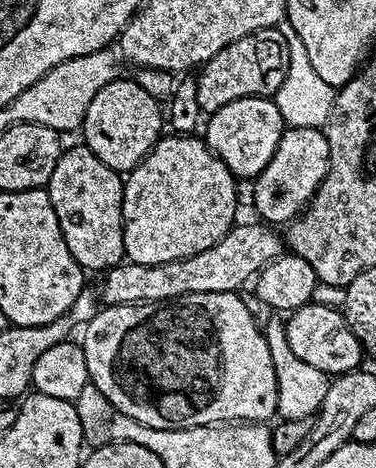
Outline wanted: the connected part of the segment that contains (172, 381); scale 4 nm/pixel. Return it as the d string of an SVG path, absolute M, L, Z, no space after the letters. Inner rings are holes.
M206 293L205 295L181 295L172 301L154 301L148 305L108 305L100 308L99 313L86 325L82 326L81 344L85 351L85 367L89 367L89 381L109 399L112 409L117 413L137 419L145 427L158 429L192 429L202 425L220 423L267 423L276 416L278 407L277 375L274 374L273 361L269 347L263 337L260 322L255 322L251 309L234 293Z

